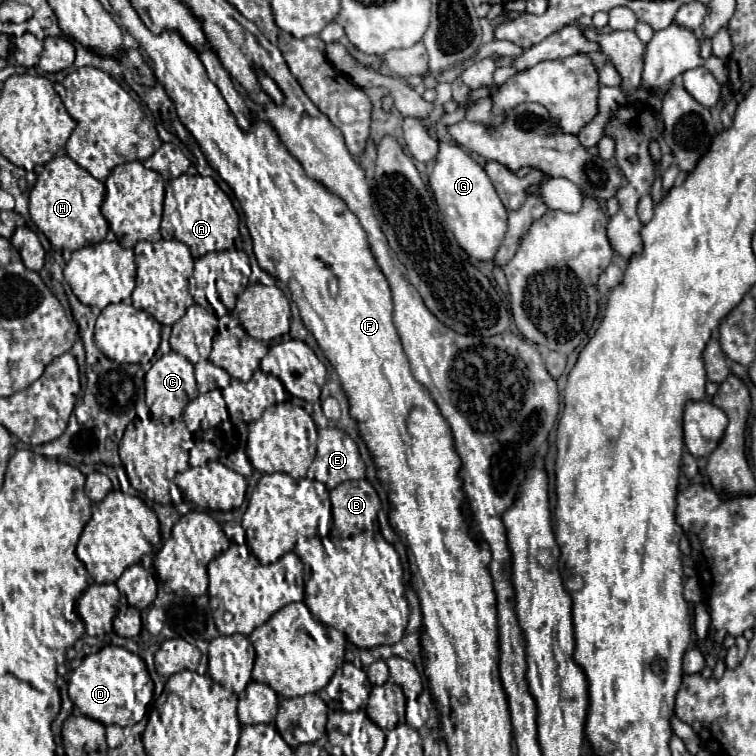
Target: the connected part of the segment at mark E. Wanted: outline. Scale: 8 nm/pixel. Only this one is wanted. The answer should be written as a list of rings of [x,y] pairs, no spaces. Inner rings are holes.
[[[327,427],[318,432],[316,456],[306,476],[333,489],[343,481],[363,479],[365,463],[355,441],[345,431]]]

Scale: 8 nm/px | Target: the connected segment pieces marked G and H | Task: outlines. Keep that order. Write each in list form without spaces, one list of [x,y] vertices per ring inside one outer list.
[[[439,141],[439,153],[429,177],[429,187],[435,195],[445,228],[453,231],[457,243],[465,249],[465,253],[481,261],[491,261],[507,231],[507,209],[493,189],[485,169],[475,163],[459,145]]]
[[[57,155],[53,157],[37,177],[37,183],[29,195],[31,219],[45,233],[55,251],[75,251],[87,245],[95,245],[105,239],[109,225],[101,215],[101,203],[105,197],[105,185],[95,177],[89,177],[89,171],[81,169],[71,157]]]

